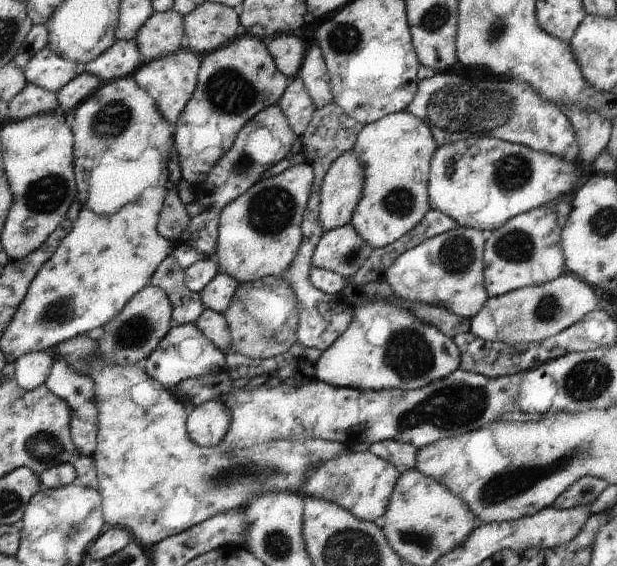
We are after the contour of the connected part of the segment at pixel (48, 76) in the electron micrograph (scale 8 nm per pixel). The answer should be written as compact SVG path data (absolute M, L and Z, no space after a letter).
M47 48L37 52L23 69L23 75L28 84L55 94L65 84L85 72L85 66L82 63L63 59Z

